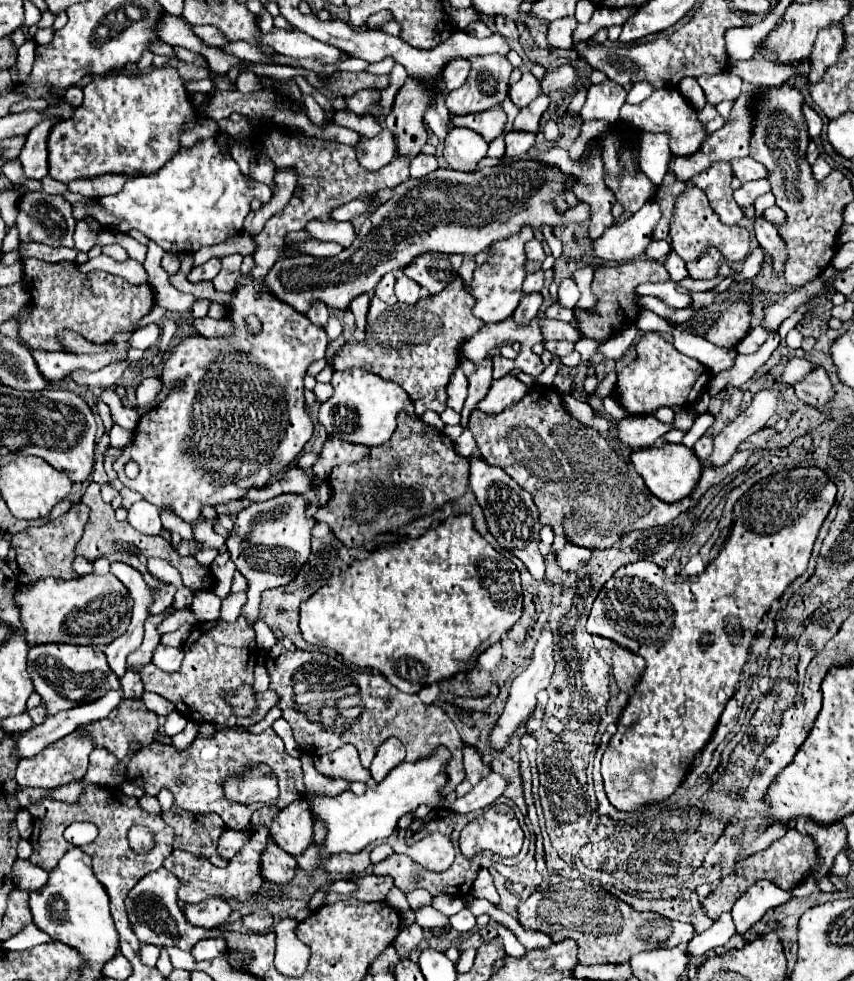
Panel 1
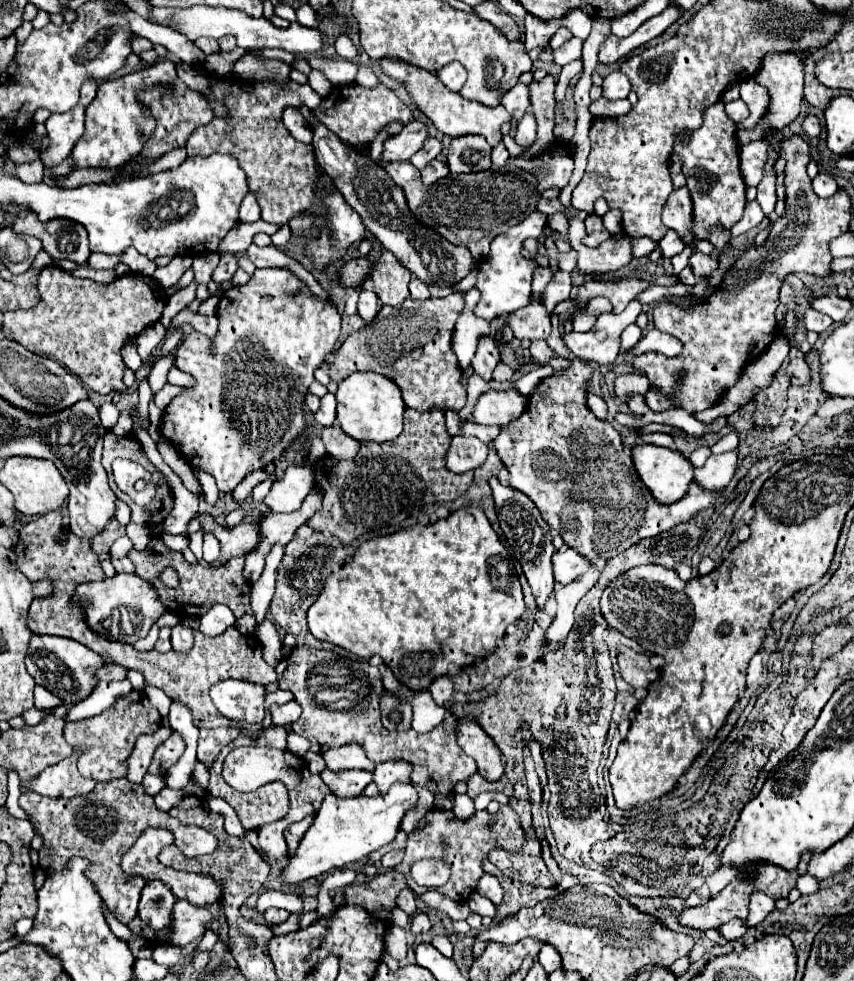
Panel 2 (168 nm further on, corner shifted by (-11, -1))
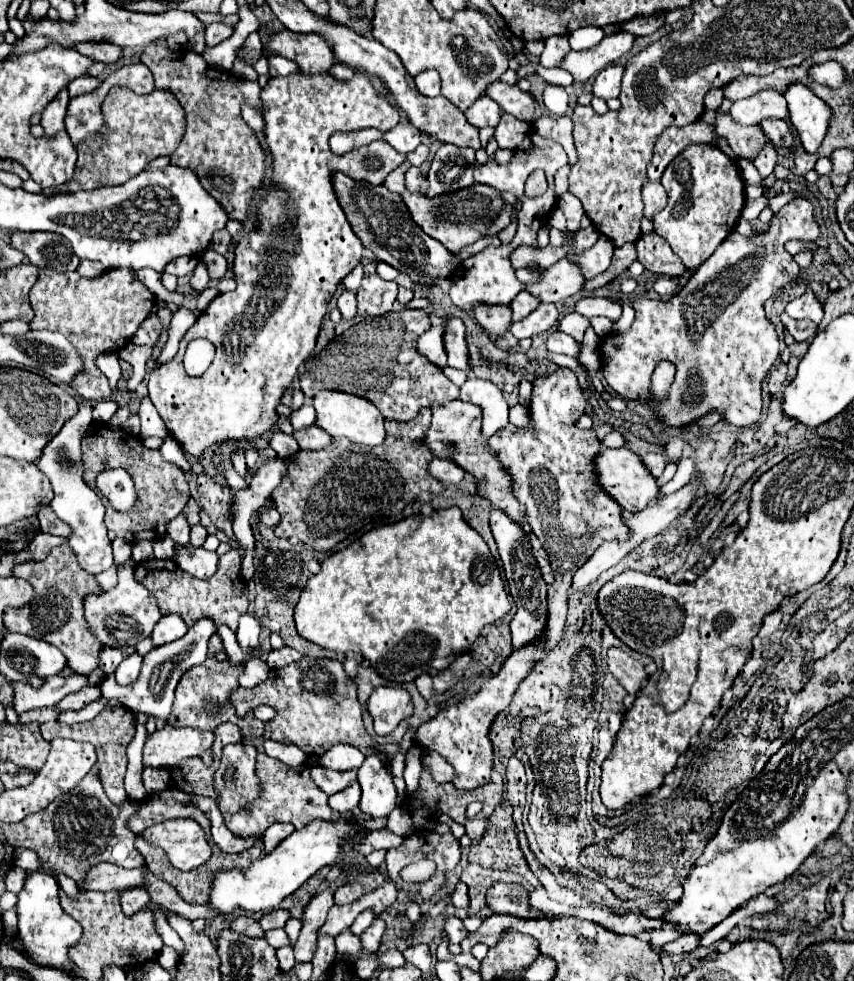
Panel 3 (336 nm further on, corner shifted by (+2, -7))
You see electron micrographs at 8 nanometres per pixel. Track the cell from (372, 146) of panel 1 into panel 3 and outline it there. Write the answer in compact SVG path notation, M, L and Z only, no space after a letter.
M406 121L400 123L398 127L390 129L384 137L386 137L386 141L388 141L398 153L402 153L402 155L412 153L412 151L420 145L420 131L418 131L414 125L406 123Z

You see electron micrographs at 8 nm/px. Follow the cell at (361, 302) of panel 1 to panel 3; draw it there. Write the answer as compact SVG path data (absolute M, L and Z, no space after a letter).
M344 291L338 297L338 309L340 309L340 313L342 313L344 319L352 319L356 315L356 293Z

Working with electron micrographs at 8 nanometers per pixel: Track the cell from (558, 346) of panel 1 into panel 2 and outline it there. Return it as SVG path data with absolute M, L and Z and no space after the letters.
M633 299L627 305L627 309L621 311L619 315L603 313L603 317L595 321L593 329L589 329L587 333L575 333L575 331L565 333L563 341L581 359L595 361L599 365L611 365L619 355L623 329L635 323L639 313L641 313L641 303Z

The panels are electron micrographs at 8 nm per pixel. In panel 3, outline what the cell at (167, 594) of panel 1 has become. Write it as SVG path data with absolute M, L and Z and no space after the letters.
M232 549L230 553L222 555L216 575L204 581L194 579L182 569L178 569L174 561L162 561L162 559L150 559L138 563L134 575L158 599L158 607L162 615L172 615L172 613L180 615L188 627L194 625L200 617L212 617L216 625L228 625L232 631L236 631L240 615L244 615L248 609L248 587L246 583L242 587L238 549Z

